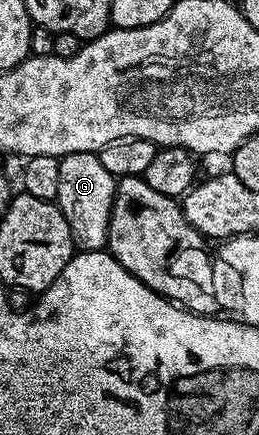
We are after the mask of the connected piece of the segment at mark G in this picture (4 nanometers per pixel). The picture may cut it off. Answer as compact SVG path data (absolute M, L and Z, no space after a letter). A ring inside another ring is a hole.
M94 151L69 153L59 159L61 182L57 189L58 205L65 221L69 221L71 242L79 251L102 251L107 245L109 217L115 200L116 176L101 165L98 154Z

